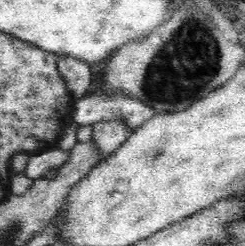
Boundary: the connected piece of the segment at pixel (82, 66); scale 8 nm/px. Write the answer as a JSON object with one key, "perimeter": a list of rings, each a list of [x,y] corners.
{"perimeter":[[[57,54],[55,61],[61,78],[65,81],[67,91],[75,101],[81,99],[93,88],[91,67],[73,57]]]}

